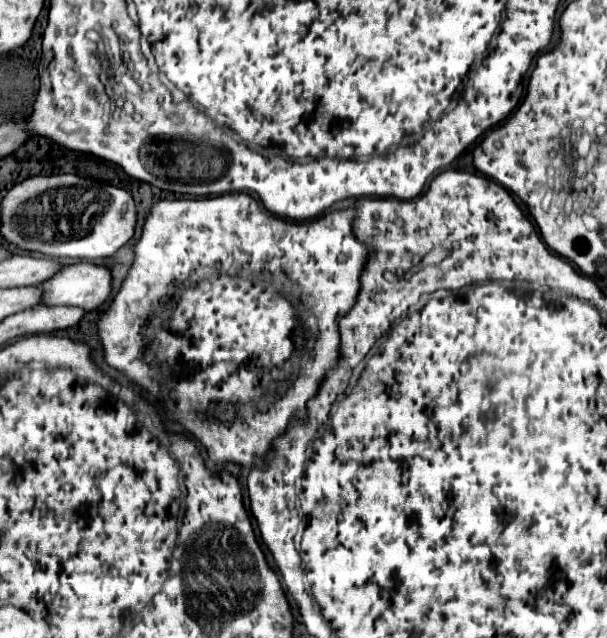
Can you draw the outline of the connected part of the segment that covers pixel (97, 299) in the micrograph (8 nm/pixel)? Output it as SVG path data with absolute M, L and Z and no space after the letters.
M80 262L66 266L42 286L48 306L80 306L92 312L112 296L112 272L106 266Z

